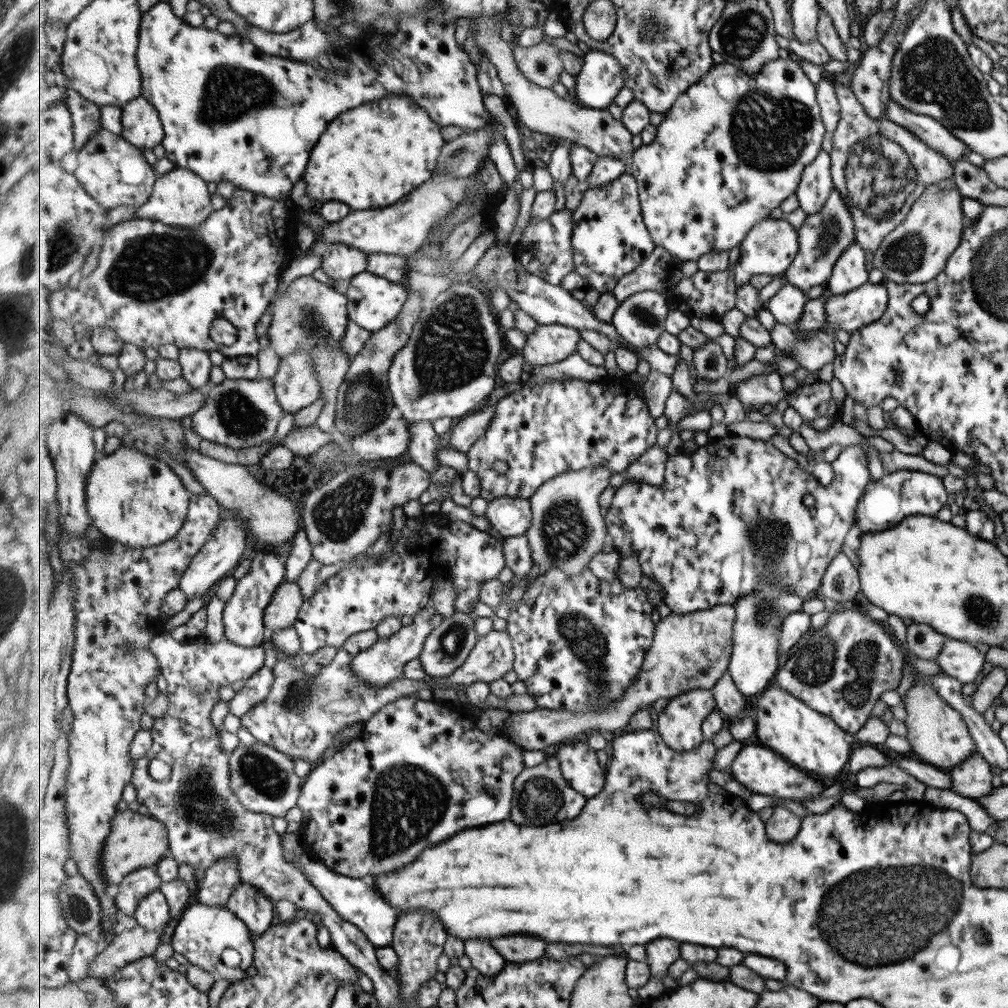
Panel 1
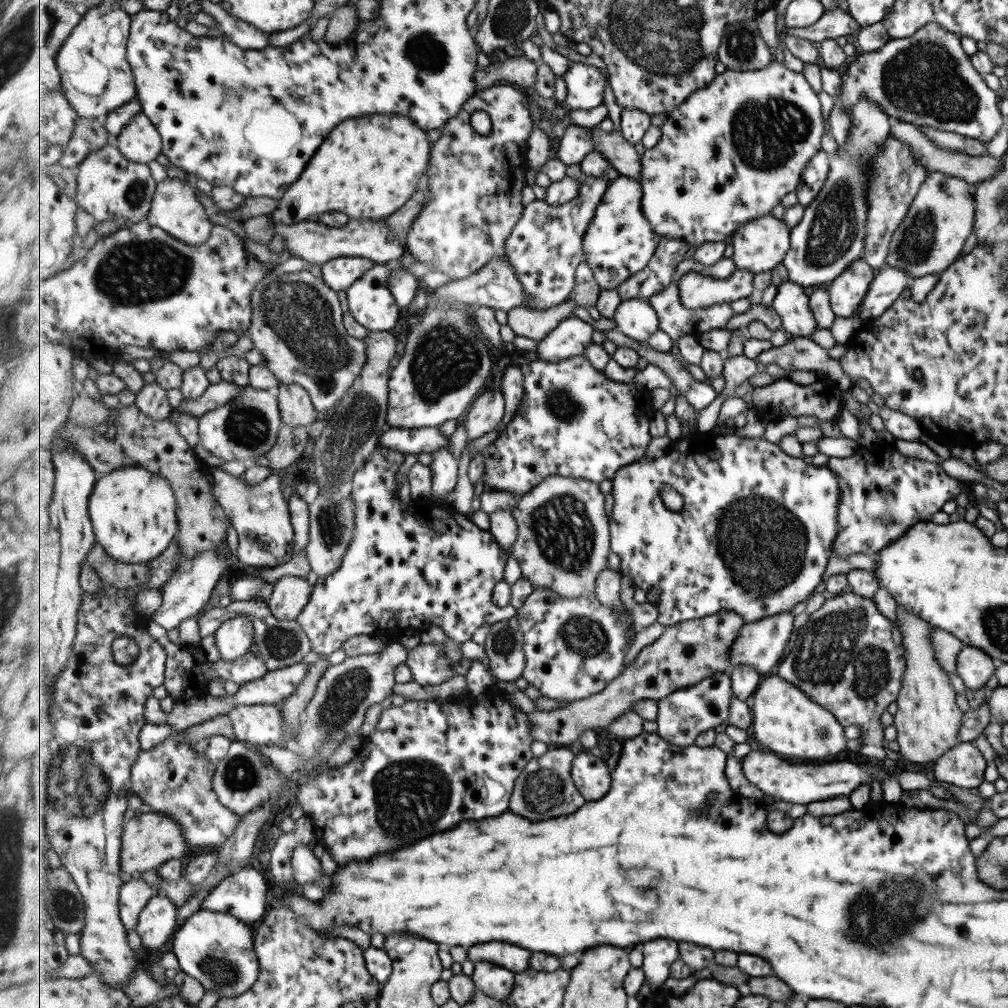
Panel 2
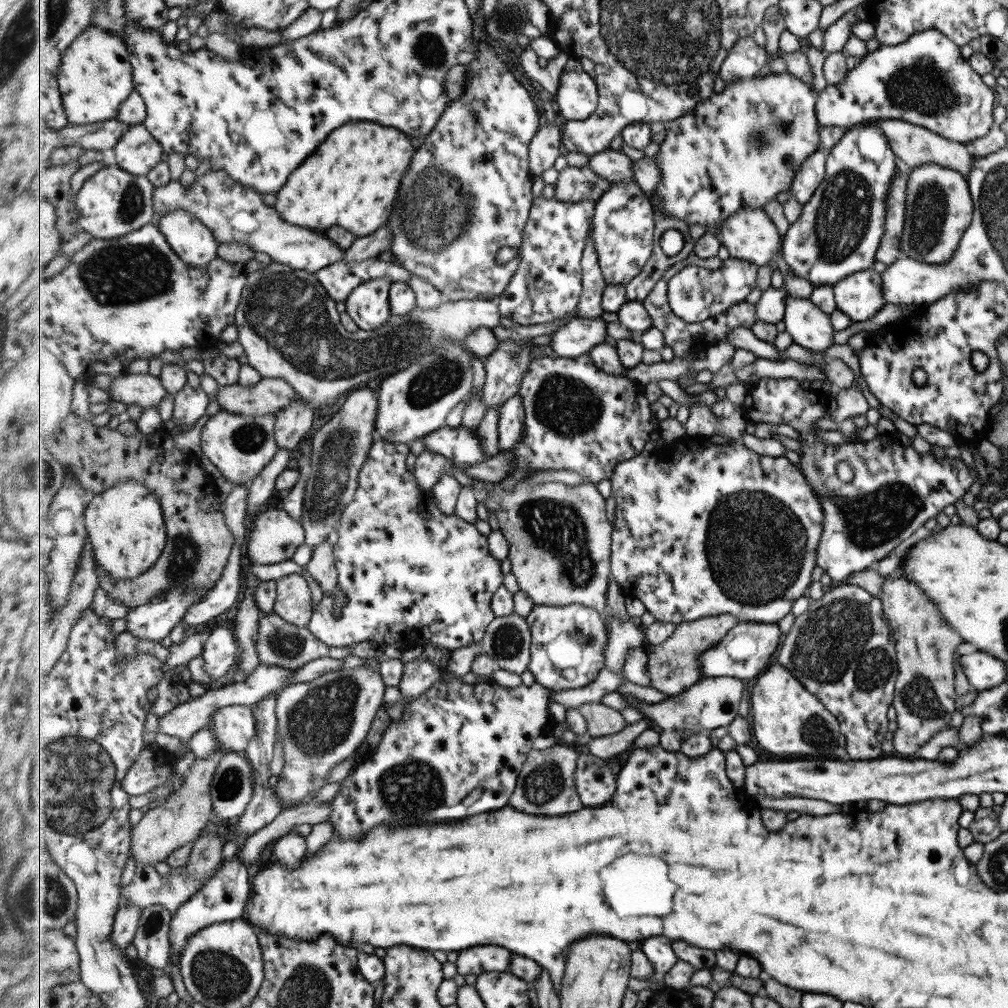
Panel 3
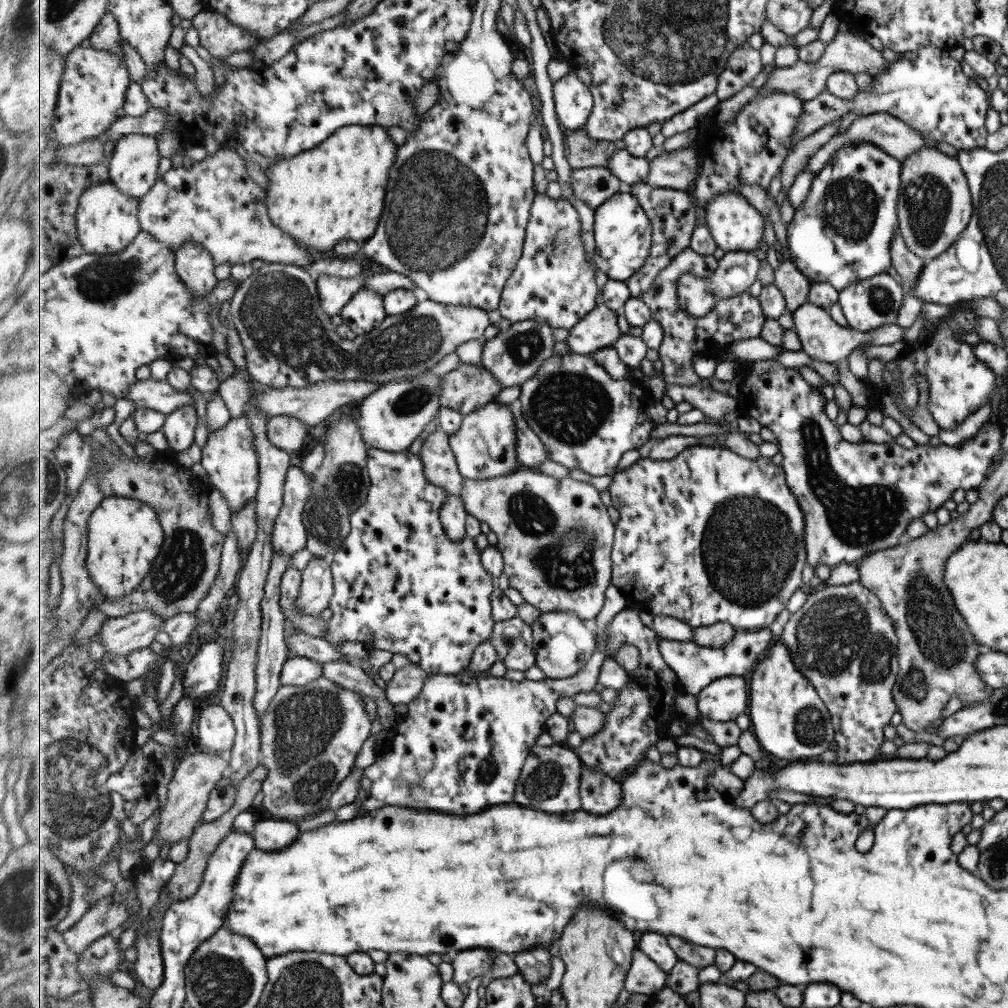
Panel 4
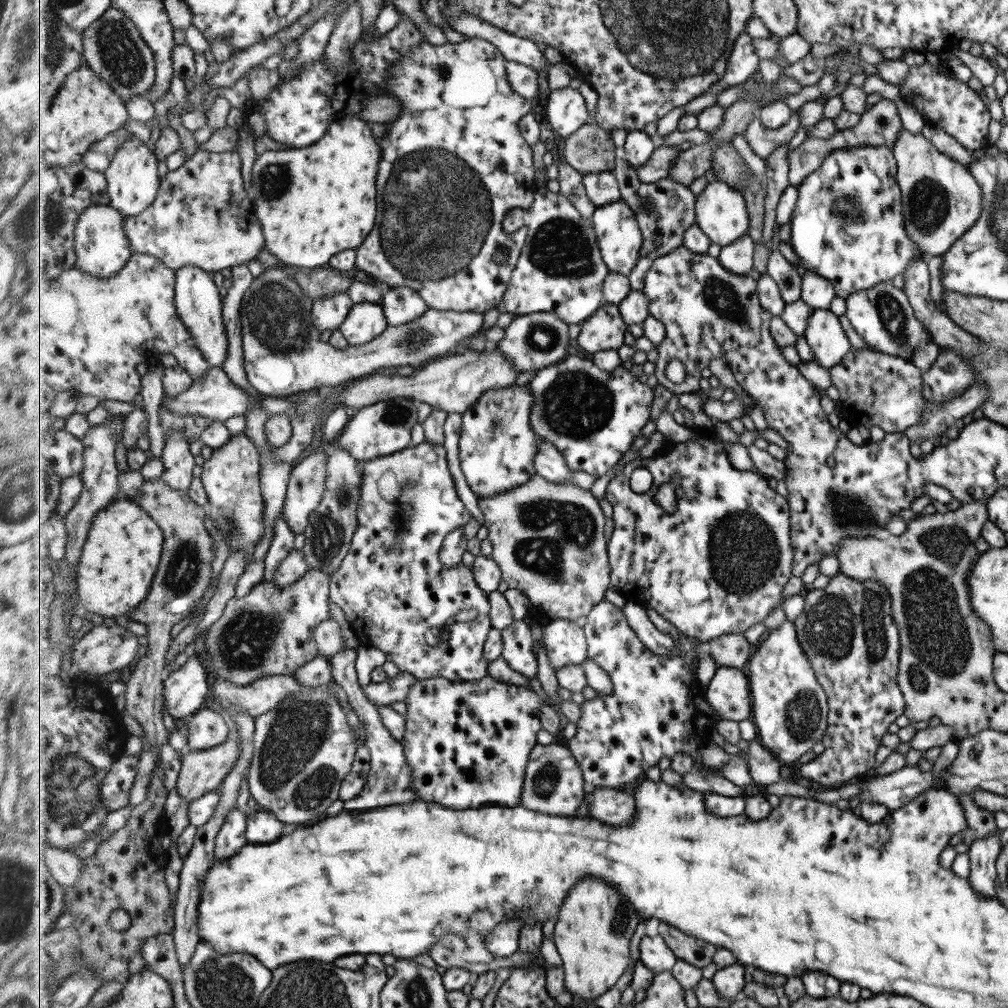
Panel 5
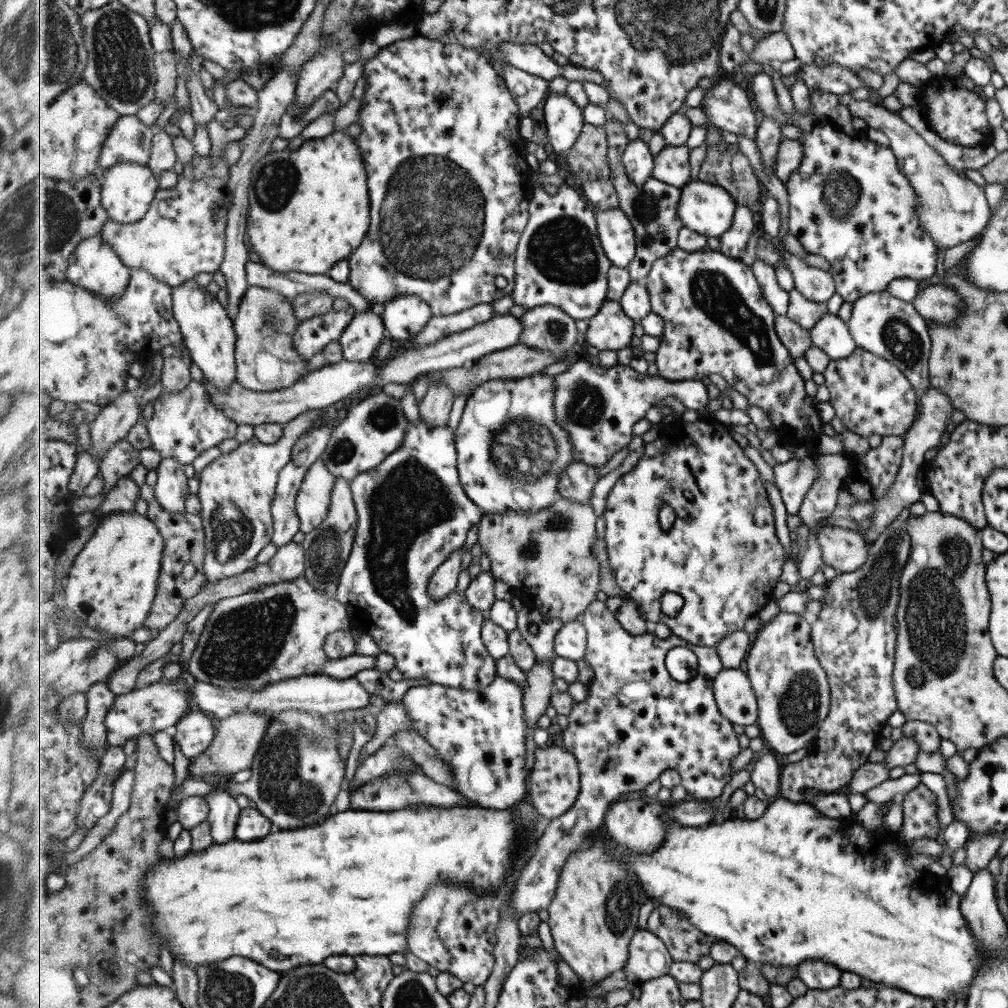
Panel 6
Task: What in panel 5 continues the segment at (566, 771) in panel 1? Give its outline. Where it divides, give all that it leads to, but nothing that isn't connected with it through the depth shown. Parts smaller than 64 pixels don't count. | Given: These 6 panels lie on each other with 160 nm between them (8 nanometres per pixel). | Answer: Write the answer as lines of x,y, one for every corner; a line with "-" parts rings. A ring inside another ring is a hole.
597,789
589,797
589,802
591,802
591,817
611,827
623,828
629,825
637,812
635,796
629,796
619,789

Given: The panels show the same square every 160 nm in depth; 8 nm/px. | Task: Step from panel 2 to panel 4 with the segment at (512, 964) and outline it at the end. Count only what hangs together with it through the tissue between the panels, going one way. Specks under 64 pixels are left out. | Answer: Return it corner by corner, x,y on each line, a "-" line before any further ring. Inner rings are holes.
489,949
461,950
451,960
454,969
452,980
461,986
477,977
487,975
487,972
492,972
494,960
495,957
490,956

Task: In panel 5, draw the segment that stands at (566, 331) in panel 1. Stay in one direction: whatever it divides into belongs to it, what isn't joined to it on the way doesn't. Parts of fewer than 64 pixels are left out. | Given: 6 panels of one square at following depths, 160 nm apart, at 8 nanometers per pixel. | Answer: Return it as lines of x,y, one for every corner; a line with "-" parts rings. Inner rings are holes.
606,303
582,325
576,340
583,350
591,354
603,350
619,350
625,345
627,326
620,308

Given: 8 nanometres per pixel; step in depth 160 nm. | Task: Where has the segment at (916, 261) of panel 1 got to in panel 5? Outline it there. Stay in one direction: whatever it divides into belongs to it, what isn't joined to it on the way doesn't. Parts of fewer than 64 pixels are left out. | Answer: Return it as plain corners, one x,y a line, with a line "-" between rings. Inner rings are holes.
901,129
893,138
890,149
896,162
896,183
900,188
901,210
908,239
914,242
921,256
940,256
980,217
981,189
968,169
939,153
926,134
911,134
906,129

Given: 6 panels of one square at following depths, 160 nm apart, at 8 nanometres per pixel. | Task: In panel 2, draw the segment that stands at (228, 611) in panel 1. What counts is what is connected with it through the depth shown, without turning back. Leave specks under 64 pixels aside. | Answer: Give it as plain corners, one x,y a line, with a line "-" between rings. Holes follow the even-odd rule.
240,614
223,623
214,633
220,658
231,662
255,648
255,627
250,616

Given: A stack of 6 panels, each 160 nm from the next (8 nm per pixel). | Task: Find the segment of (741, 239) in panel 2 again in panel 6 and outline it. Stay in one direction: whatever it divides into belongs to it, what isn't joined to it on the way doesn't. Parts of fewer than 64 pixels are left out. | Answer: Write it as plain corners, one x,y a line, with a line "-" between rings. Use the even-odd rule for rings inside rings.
698,178
681,192
678,213
685,227
718,239
732,227
739,204
728,190

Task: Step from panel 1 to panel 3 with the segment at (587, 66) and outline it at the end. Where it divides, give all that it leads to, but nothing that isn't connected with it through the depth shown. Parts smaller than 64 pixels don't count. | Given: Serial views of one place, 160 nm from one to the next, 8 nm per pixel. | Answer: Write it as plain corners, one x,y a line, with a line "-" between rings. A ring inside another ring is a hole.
569,58
564,66
554,102
567,121
585,120
596,112
600,91
595,78
583,70
579,59

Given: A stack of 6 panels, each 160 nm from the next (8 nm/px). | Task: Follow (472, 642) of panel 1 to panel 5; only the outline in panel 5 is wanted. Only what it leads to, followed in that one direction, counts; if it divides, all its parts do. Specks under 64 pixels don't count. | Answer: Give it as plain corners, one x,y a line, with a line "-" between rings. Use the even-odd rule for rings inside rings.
402,672
395,678
388,677
381,684
371,683
364,686
367,698
377,704
393,704
393,702
405,702
411,692
411,687
419,681
416,676
408,672

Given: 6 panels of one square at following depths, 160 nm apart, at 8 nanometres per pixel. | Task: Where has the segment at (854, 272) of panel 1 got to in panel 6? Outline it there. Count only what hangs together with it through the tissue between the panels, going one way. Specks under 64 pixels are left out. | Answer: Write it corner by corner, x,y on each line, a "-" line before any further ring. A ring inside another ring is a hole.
886,291
865,294
851,304
851,317
847,320
848,330
857,349
887,360
902,372
909,381
919,411
921,397
930,388
928,381
928,356
931,342
927,326
913,305
889,295

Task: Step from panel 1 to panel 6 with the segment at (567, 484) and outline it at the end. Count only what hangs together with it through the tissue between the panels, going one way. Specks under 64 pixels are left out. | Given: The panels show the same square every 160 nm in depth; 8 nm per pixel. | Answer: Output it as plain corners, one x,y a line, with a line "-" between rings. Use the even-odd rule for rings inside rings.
563,496
558,497
556,503
550,508
540,510
539,512
517,512
515,509
508,510
505,514
486,513
483,520
480,522
478,544
485,555
491,562
491,571
493,576
511,586
531,586
533,588
533,596
541,600
543,604
543,614
549,618
560,618
565,623
575,621
579,614
584,612
591,606
592,602
597,601
597,593
601,591
601,566
599,560
593,554
593,546
597,542
597,514
589,504
581,504
580,502
573,502
572,499

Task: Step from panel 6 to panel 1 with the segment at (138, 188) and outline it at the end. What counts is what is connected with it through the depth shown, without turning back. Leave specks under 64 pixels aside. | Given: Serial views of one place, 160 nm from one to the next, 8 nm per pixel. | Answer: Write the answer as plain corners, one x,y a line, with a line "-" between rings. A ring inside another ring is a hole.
140,96
122,107
122,136
137,148
149,150
164,141
164,123
149,99

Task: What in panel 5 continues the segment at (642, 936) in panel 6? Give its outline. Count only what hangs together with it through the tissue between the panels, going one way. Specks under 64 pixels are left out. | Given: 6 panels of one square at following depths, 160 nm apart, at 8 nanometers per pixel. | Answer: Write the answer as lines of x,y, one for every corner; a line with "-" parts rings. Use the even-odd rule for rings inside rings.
645,935
639,944
640,960
656,973
671,971
679,961
678,956
661,935

